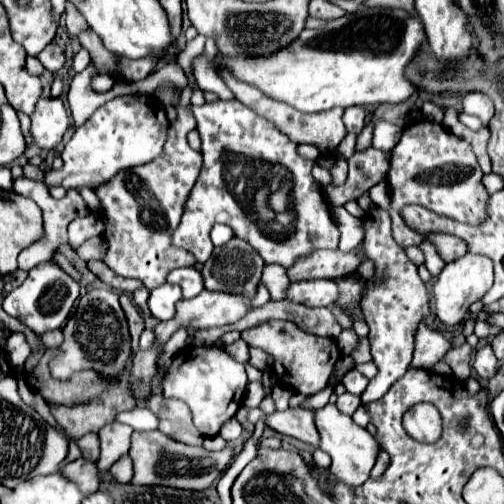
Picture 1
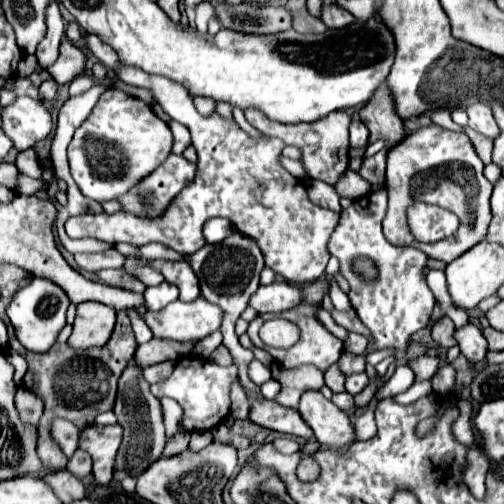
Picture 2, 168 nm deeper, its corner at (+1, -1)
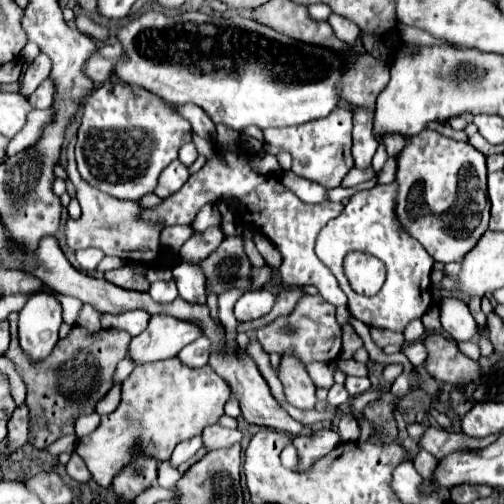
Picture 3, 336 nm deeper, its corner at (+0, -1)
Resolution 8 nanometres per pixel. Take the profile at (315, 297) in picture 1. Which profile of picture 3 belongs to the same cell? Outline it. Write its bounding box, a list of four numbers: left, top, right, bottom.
[234,290,276,322]

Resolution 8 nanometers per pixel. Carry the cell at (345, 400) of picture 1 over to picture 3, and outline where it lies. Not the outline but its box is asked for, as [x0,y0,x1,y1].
[328,384,350,408]

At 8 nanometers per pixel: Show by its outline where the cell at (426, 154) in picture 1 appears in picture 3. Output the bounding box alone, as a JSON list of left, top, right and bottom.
[396,130,488,262]

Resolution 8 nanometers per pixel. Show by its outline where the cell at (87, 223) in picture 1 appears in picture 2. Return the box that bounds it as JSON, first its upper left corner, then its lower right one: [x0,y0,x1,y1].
[65,34,339,286]

